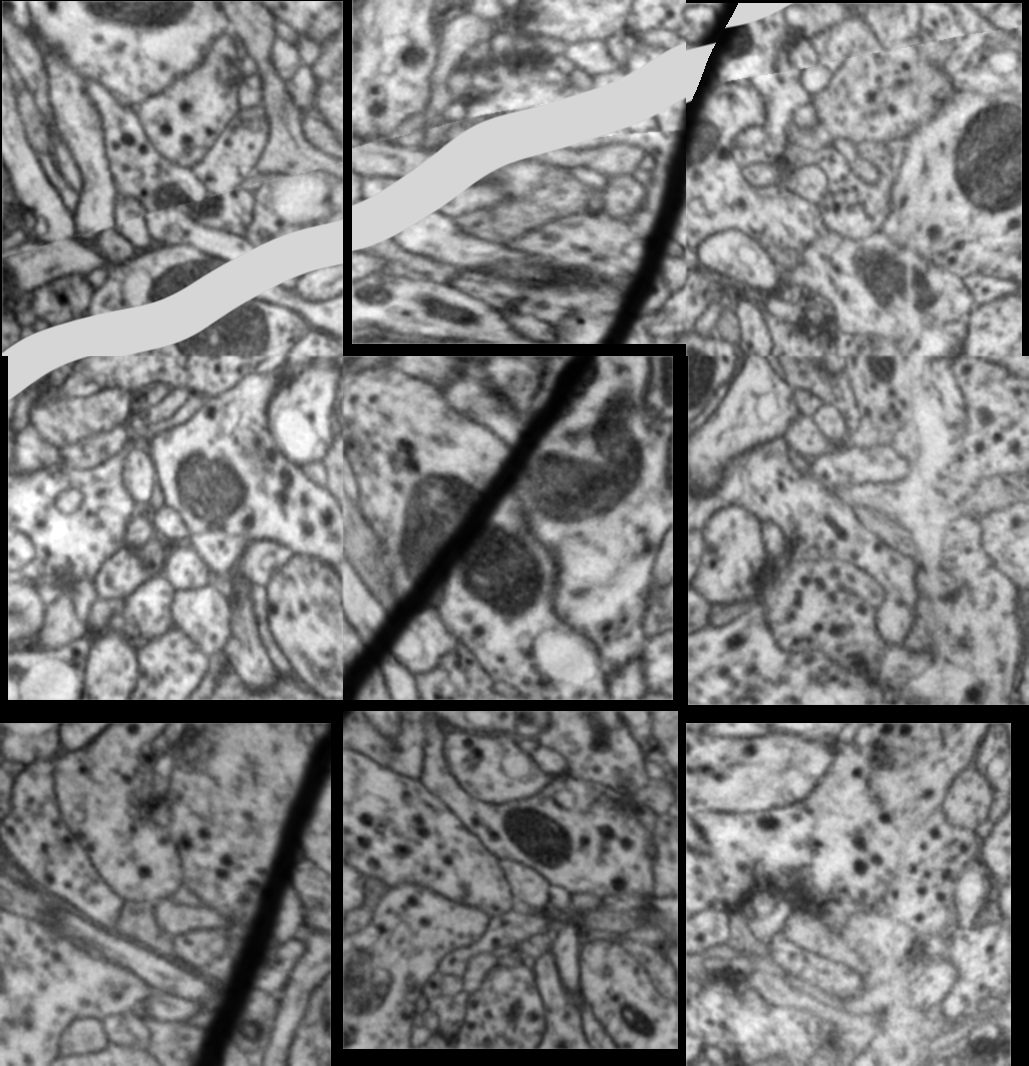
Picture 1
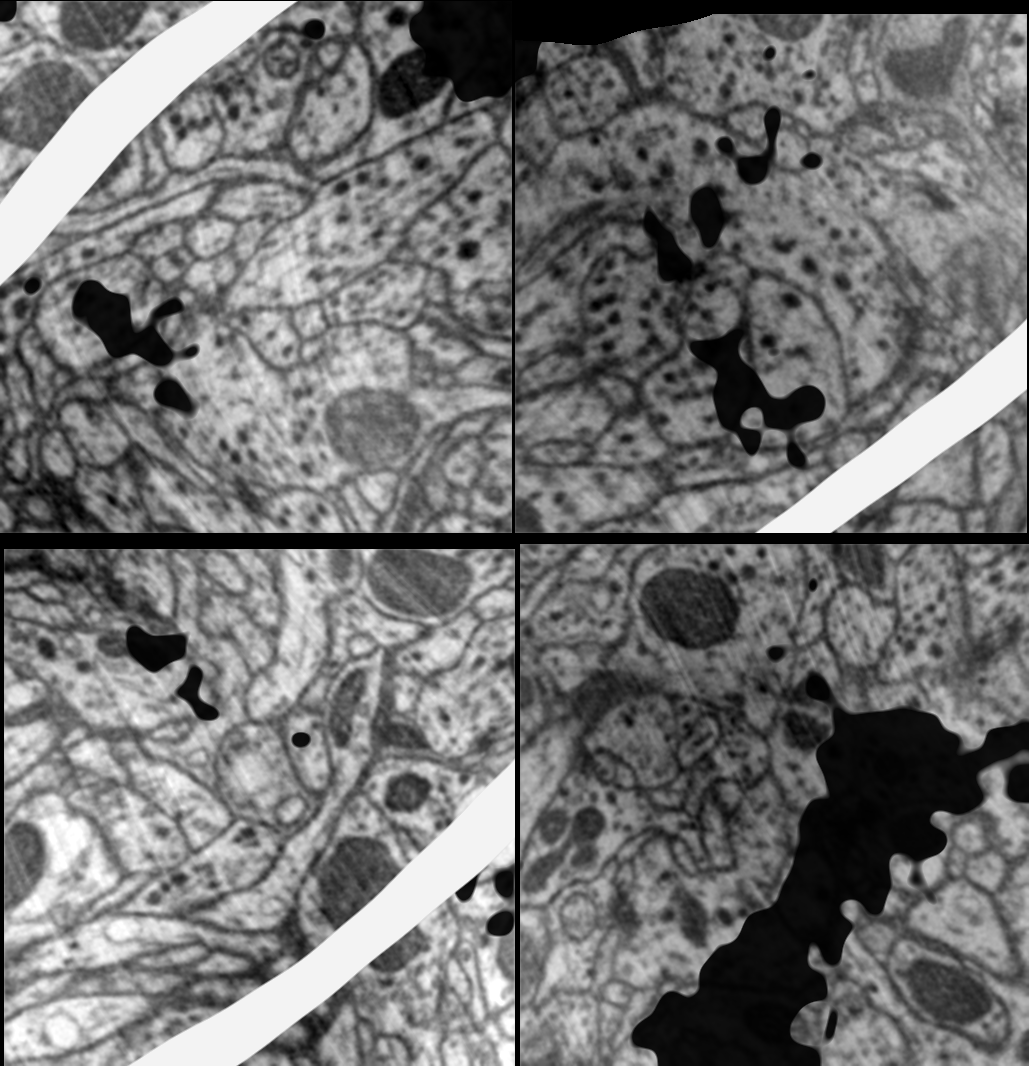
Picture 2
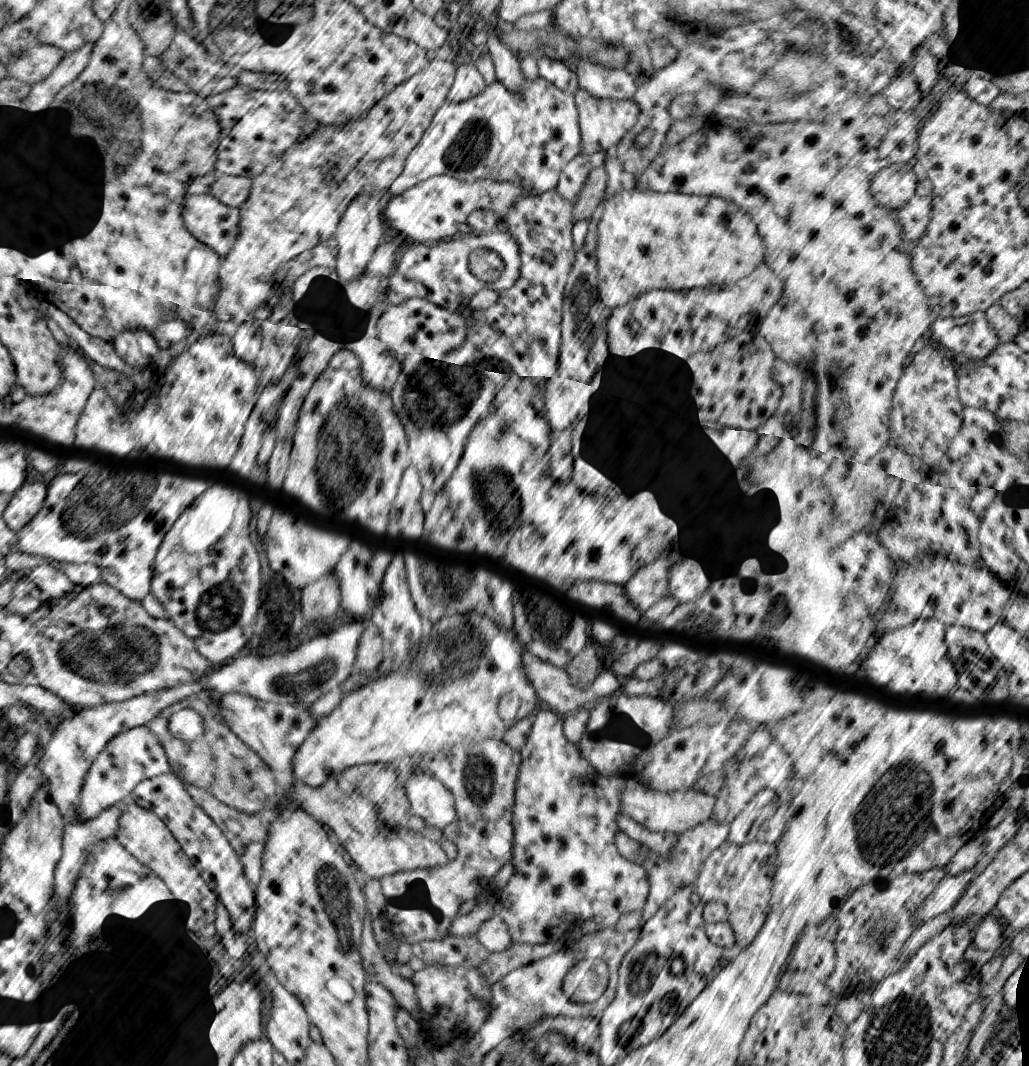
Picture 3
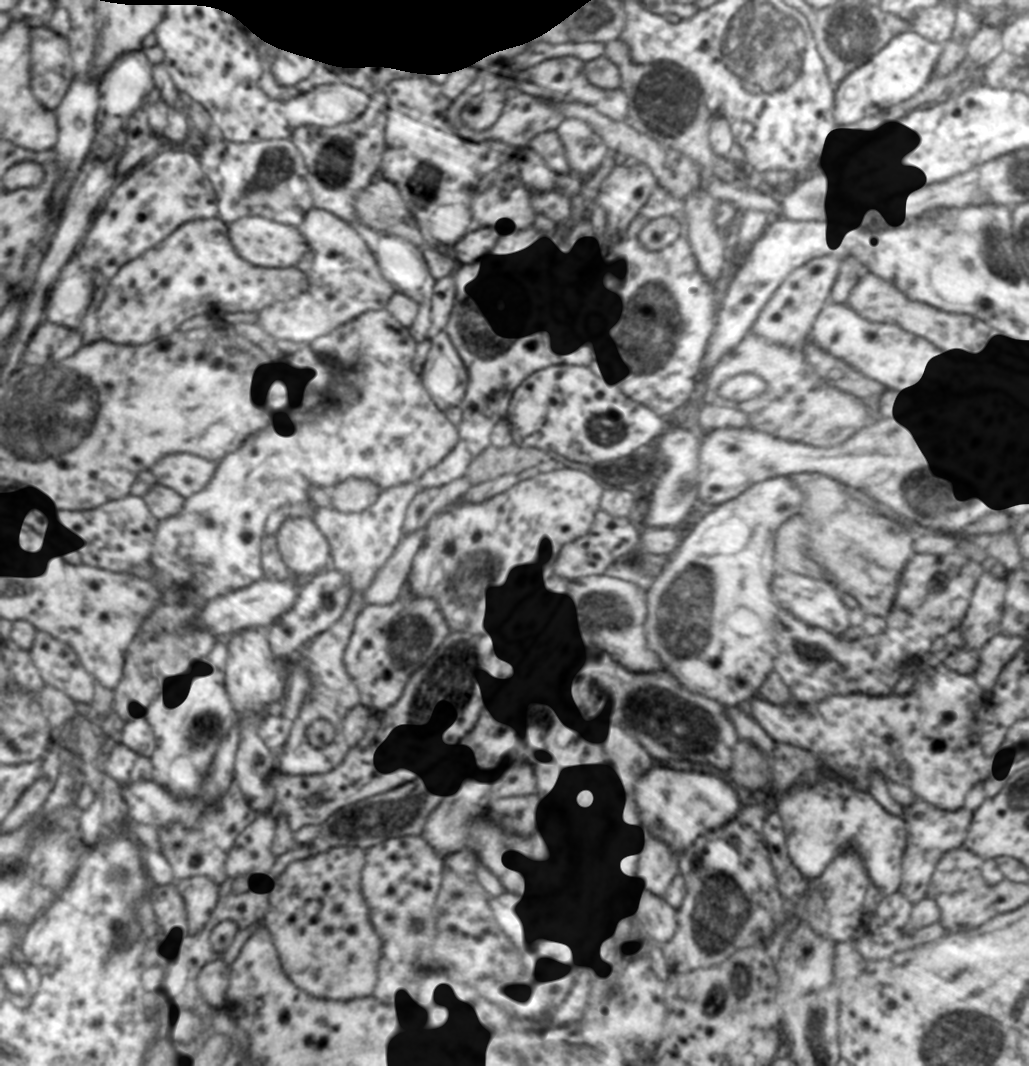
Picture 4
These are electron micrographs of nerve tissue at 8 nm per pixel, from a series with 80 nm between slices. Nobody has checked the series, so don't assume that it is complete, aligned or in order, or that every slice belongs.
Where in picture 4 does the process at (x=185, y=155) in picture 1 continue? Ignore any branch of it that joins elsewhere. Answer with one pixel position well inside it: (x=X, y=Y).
(x=962, y=335)

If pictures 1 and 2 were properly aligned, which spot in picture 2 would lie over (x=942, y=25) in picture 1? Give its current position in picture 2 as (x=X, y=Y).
(x=559, y=627)

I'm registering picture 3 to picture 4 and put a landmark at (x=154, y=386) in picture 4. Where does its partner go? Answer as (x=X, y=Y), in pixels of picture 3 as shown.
(x=120, y=237)

